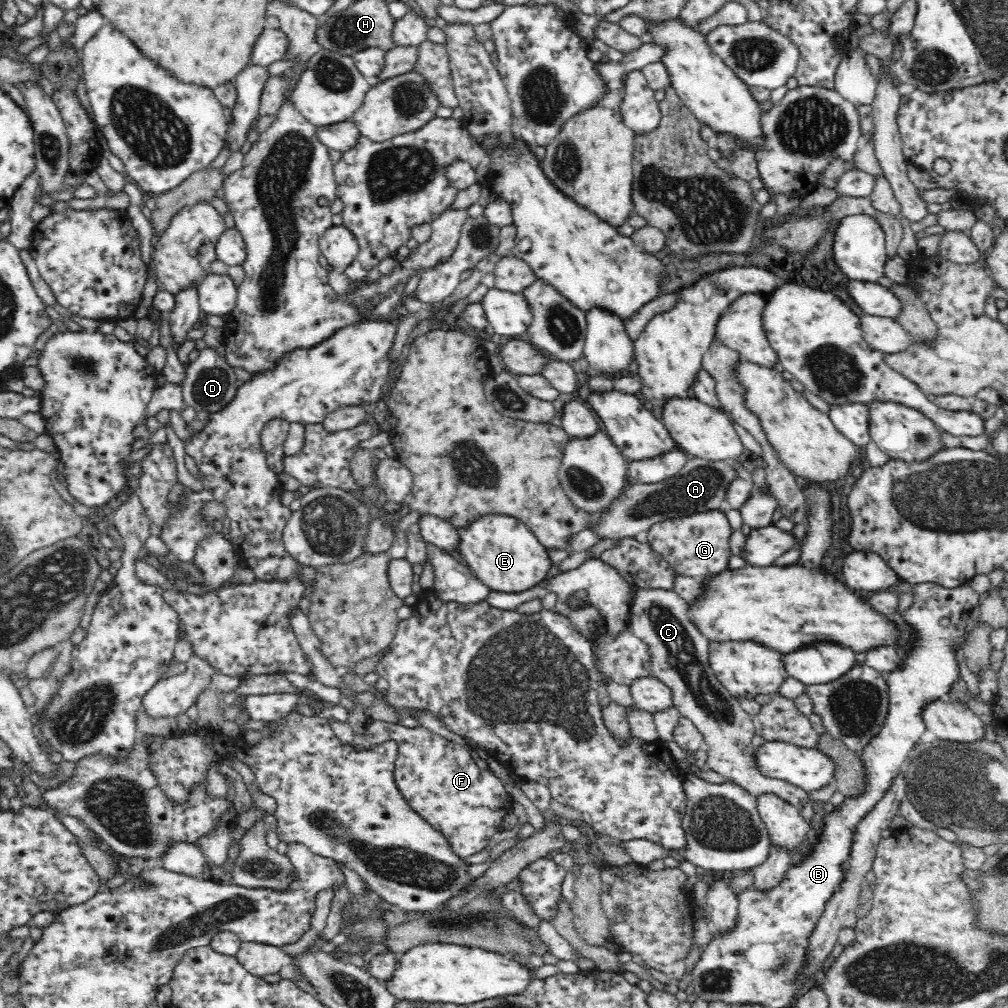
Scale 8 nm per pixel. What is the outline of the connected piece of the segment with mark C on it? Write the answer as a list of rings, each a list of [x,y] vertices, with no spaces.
[[[633,588],[627,624],[634,635],[649,644],[650,651],[653,652],[652,677],[672,689],[673,707],[681,717],[688,718],[703,734],[703,748],[708,756],[706,766],[730,783],[746,790],[751,796],[758,798],[770,794],[782,798],[795,806],[807,821],[812,820],[813,801],[808,797],[809,794],[760,771],[756,761],[757,748],[752,746],[755,734],[753,716],[742,710],[737,698],[711,672],[708,661],[710,640],[700,633],[692,622],[688,603],[681,595],[674,591],[674,588]]]

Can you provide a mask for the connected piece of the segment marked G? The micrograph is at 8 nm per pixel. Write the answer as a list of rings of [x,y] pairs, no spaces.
[[[724,507],[683,518],[666,519],[647,531],[650,546],[670,563],[678,575],[697,579],[712,578],[729,569],[730,558],[734,555],[730,549],[732,534],[733,528]]]

